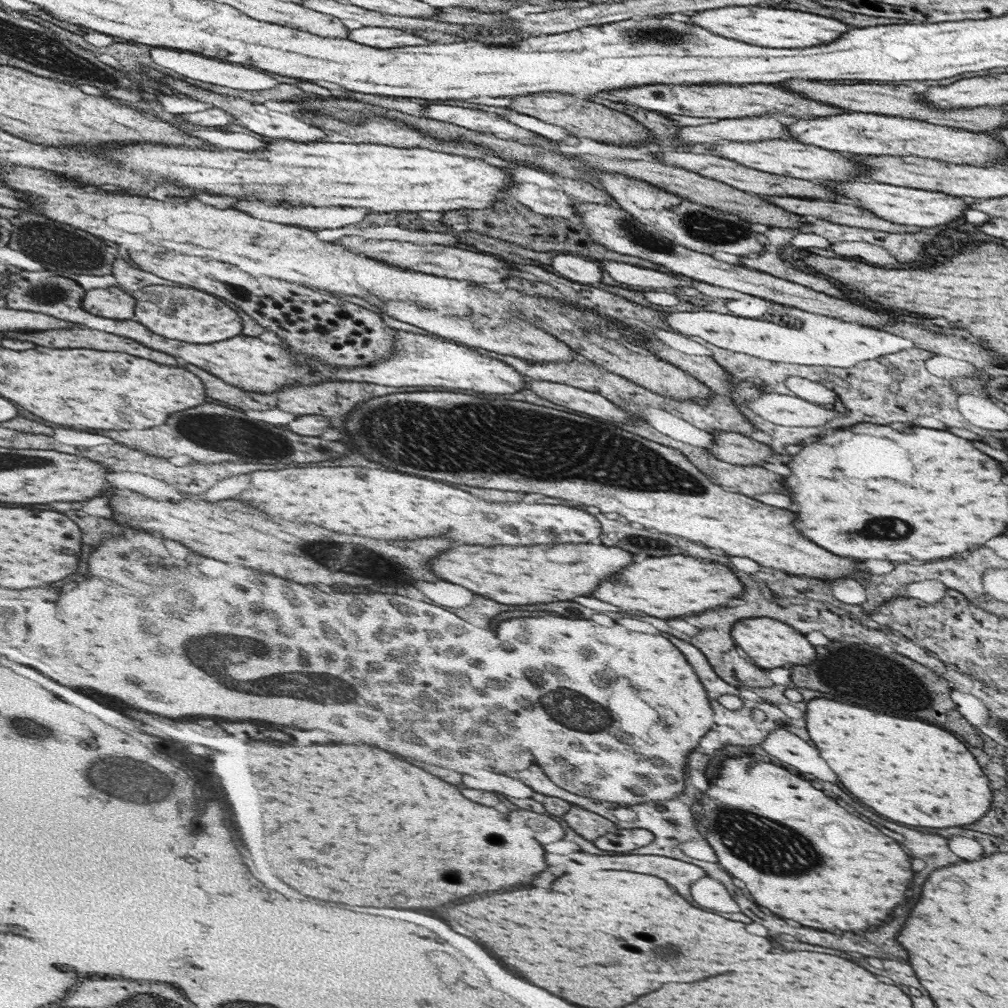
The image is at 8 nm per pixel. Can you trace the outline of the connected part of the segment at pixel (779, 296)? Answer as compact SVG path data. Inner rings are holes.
M573 202L572 205L576 207L576 214L581 218L592 240L603 244L606 248L613 250L613 252L616 251L620 254L638 257L669 268L676 275L688 276L688 278L714 286L737 290L738 292L757 296L787 307L796 307L804 312L838 319L850 324L859 324L868 328L878 329L879 326L886 326L895 322L895 319L889 313L880 313L868 309L864 305L852 304L852 302L846 302L846 300L840 300L840 298L830 298L830 296L820 294L816 290L810 290L806 286L762 271L746 268L742 264L731 265L724 261L718 261L712 255L702 254L676 244L652 230L650 226L638 222L628 211L624 211L620 206L619 208L614 208L614 203L602 205L595 202Z

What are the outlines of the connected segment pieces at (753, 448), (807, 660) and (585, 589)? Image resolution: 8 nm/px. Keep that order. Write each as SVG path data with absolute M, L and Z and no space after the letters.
M712 432L716 442L708 451L718 460L736 466L756 466L773 455L771 448L752 437L736 432Z
M744 618L738 620L732 628L732 638L736 646L752 664L763 670L772 670L793 665L808 665L816 658L815 648L804 638L804 634L796 632L784 622L772 620L772 618Z
M456 546L430 562L432 570L450 582L508 606L566 602L592 594L598 584L632 562L632 554L614 546Z

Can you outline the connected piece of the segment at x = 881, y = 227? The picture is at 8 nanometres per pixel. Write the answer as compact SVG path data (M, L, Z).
M761 196L770 204L801 217L813 216L846 226L874 229L882 232L918 232L919 227L888 222L873 212L848 202L832 202L792 196Z

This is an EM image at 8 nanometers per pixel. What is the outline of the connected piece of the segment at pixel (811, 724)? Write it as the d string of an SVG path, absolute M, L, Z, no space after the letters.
M816 698L808 702L806 728L822 758L836 772L844 788L848 788L856 798L874 808L878 814L894 822L924 828L964 826L980 820L990 808L992 790L988 786L988 778L980 770L980 764L958 738L938 726L894 718L826 698Z

